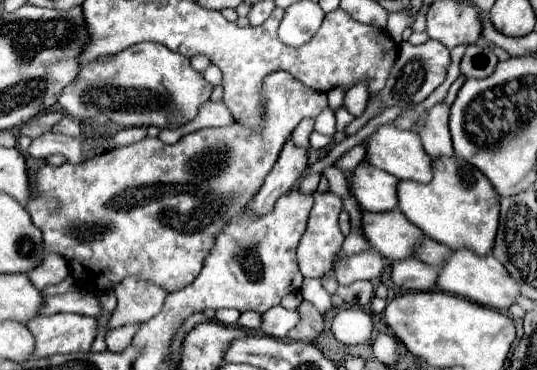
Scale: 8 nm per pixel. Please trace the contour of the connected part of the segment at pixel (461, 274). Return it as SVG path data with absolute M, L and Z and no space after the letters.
M454 250L450 260L446 260L446 264L438 270L440 278L438 278L438 290L448 292L448 294L458 294L470 302L478 302L482 306L490 306L496 310L508 310L516 298L520 296L520 286L518 282L508 274L508 270L492 256L474 256L474 252L470 250Z

